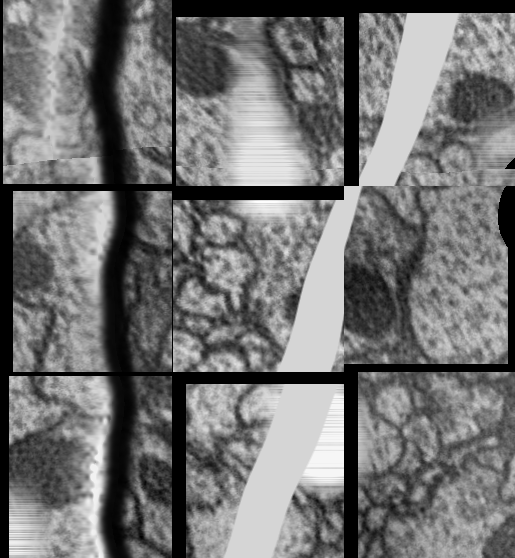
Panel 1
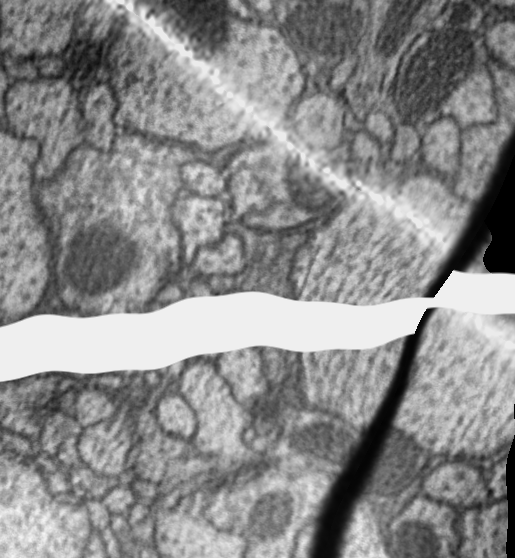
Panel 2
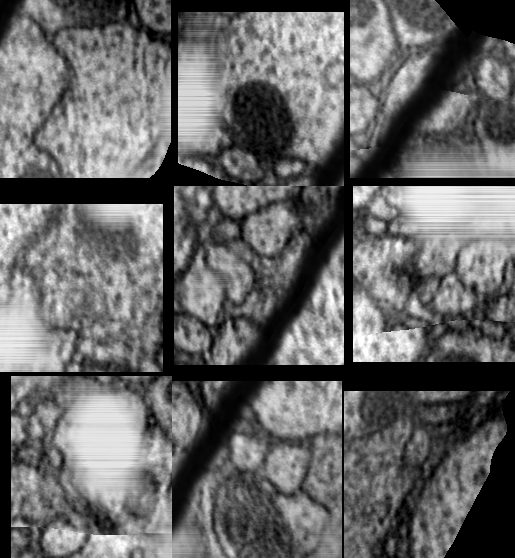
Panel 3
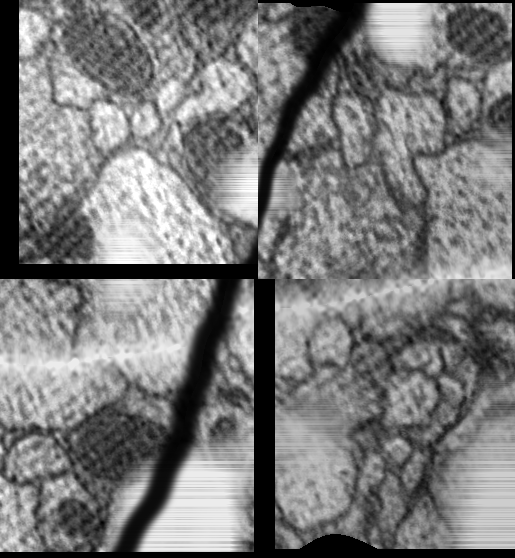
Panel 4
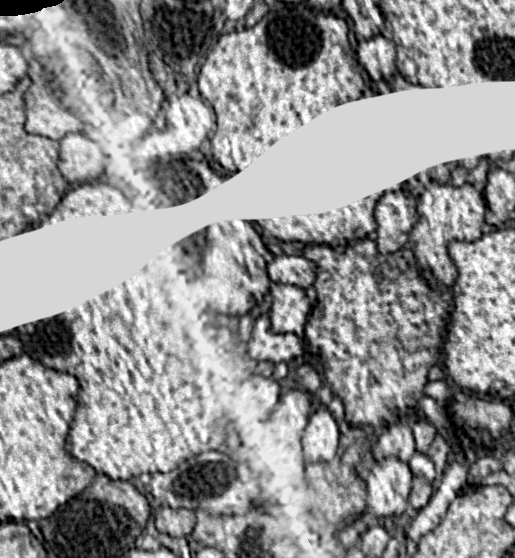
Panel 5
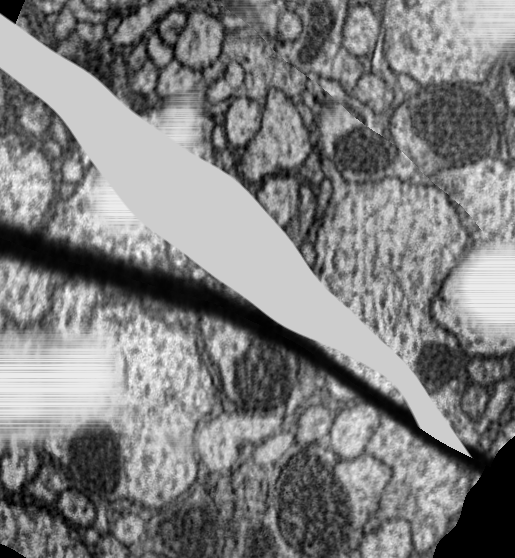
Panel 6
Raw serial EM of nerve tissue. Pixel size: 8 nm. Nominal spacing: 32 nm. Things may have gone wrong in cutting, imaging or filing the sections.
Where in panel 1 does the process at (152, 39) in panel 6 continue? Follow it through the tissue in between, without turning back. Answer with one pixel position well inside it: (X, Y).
(410, 465)

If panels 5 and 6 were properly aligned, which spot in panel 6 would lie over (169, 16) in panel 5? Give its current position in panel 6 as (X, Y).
(196, 553)

